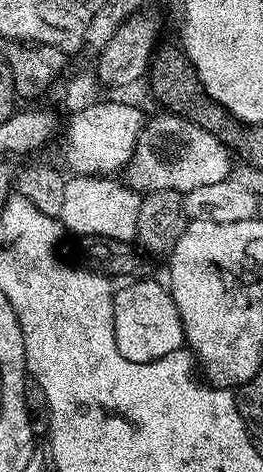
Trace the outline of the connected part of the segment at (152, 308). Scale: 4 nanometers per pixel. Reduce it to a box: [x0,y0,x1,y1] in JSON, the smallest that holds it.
[111,277,185,364]

